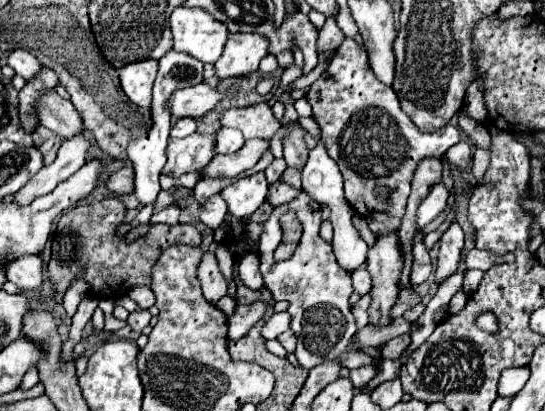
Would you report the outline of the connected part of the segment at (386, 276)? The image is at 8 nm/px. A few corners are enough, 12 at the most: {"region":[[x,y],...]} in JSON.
{"region":[[397,234],[367,256],[373,278],[369,322],[389,324],[403,266]]}

